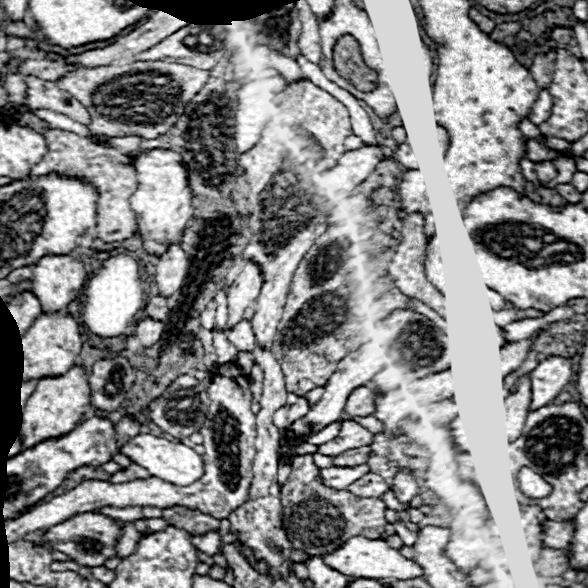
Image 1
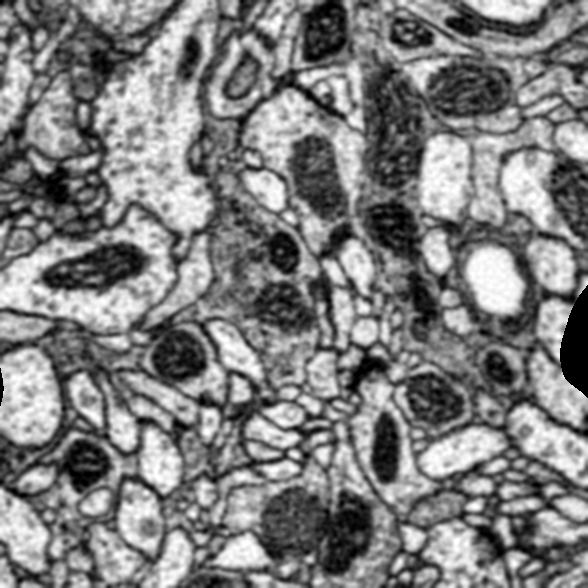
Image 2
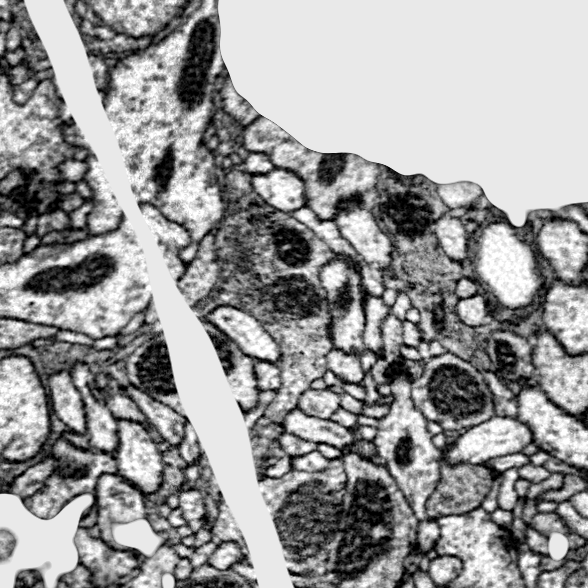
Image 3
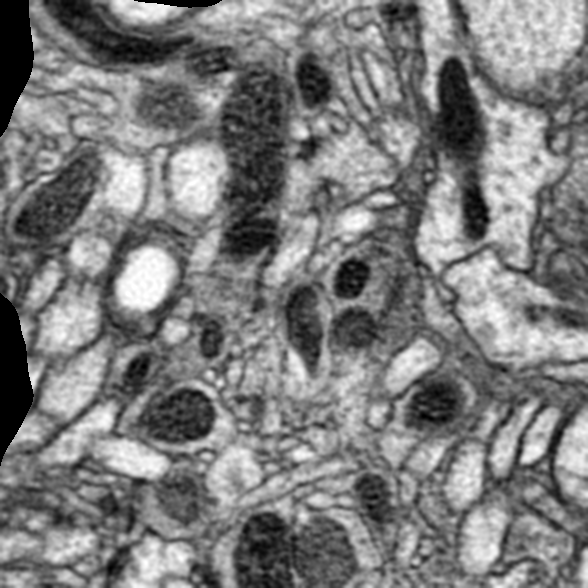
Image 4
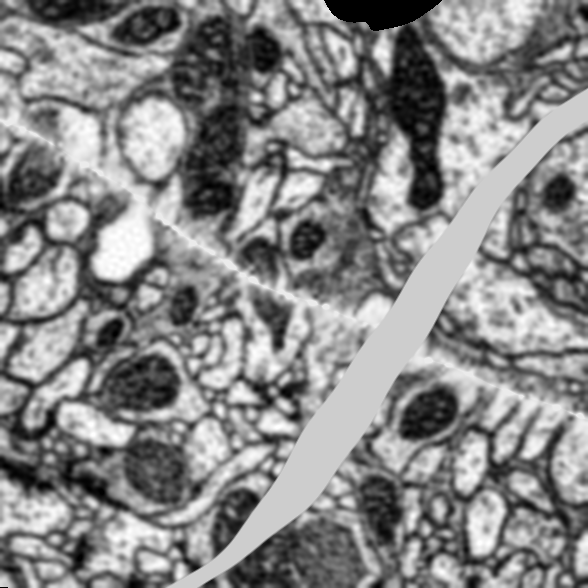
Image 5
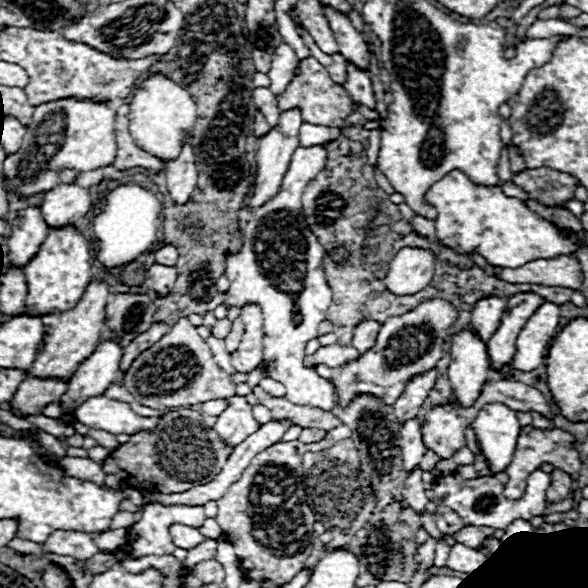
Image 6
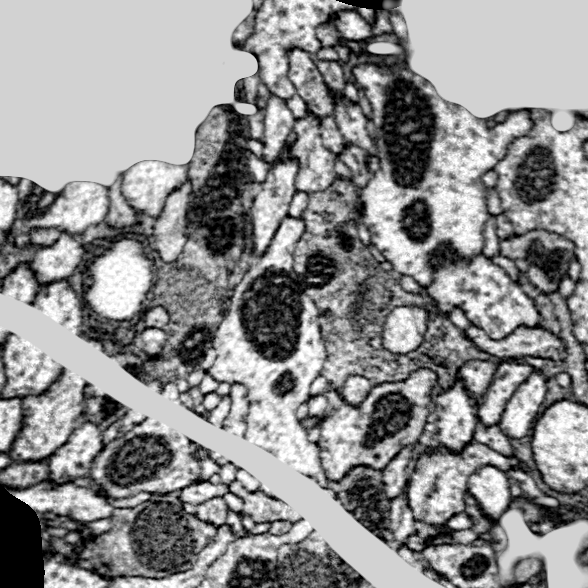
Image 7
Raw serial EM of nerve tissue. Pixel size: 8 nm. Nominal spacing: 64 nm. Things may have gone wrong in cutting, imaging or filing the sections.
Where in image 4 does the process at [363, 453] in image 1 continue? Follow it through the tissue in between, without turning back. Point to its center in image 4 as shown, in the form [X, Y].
[343, 483]

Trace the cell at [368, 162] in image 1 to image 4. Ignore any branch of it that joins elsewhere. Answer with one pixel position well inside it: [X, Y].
[356, 222]

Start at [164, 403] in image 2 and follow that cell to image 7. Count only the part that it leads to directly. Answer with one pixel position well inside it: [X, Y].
[395, 478]

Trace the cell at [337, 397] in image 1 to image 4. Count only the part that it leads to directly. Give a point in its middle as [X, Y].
[422, 358]

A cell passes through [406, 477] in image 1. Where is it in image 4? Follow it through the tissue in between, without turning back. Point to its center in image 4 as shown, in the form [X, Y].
[408, 536]

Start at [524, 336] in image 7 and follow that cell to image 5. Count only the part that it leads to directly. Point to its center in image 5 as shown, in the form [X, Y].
[571, 366]

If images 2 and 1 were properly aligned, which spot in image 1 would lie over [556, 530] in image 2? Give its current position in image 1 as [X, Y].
[68, 535]

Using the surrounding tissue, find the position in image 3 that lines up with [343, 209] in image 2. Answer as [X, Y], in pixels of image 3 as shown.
[359, 203]

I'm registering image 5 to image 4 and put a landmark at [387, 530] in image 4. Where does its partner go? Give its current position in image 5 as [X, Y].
[393, 533]

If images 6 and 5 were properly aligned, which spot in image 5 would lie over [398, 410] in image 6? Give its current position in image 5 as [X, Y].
[403, 486]

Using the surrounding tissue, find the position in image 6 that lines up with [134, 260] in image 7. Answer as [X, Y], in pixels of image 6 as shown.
[146, 193]

